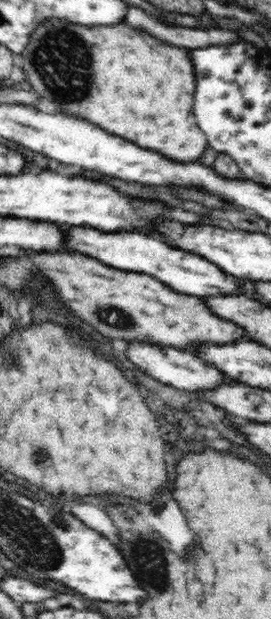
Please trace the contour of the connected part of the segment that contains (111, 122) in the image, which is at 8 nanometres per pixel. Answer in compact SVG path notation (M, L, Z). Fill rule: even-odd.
M44 21L46 25L38 25L38 28L30 33L30 39L28 47L17 56L17 61L24 67L24 73L28 77L28 81L32 83L32 87L36 89L38 95L46 97L48 101L52 101L56 105L58 111L68 111L68 113L76 113L84 119L88 119L90 123L106 129L108 133L114 133L114 135L120 135L132 143L136 143L138 147L142 149L150 149L150 151L158 151L162 153L164 157L172 159L172 161L182 161L182 163L190 163L190 161L196 161L202 151L208 147L206 143L206 137L204 133L198 129L196 125L196 119L192 115L192 103L194 103L194 85L195 75L193 70L193 63L191 63L190 51L188 49L180 49L180 47L174 47L174 45L168 45L168 43L162 43L154 37L150 37L148 33L140 33L140 31L134 31L134 29L128 29L124 23L118 23L118 25L112 25L112 27L102 27L102 29L86 29L86 27L78 27L74 23L64 23L64 21ZM172 123L178 123L176 129L168 129Z

